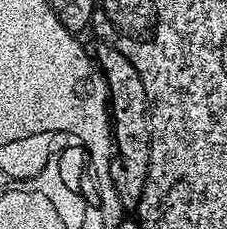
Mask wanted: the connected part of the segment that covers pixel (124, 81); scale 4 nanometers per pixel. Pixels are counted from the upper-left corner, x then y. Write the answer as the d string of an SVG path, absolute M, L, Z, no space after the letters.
M99 44L93 50L93 58L107 81L109 95L109 118L113 123L113 150L117 155L111 159L111 179L115 194L142 194L147 183L147 173L151 163L151 127L148 122L149 103L145 84L141 84L141 76L137 68L121 52L112 46Z

